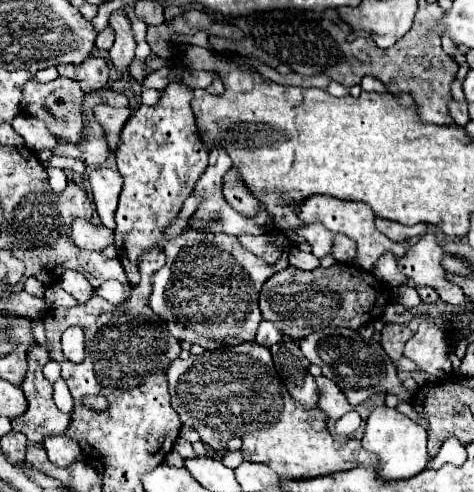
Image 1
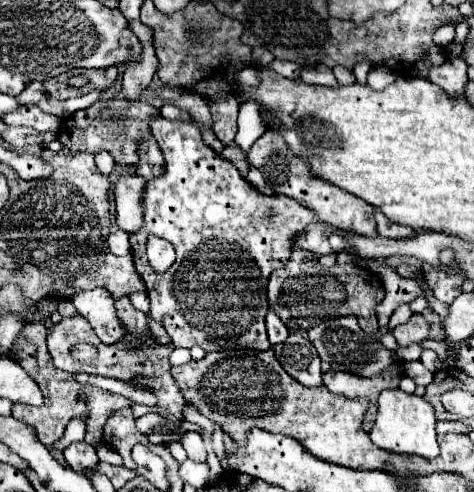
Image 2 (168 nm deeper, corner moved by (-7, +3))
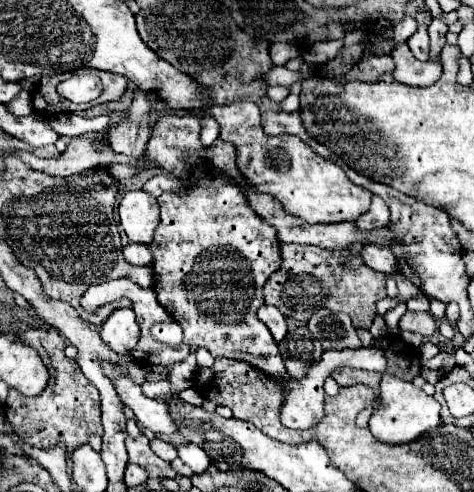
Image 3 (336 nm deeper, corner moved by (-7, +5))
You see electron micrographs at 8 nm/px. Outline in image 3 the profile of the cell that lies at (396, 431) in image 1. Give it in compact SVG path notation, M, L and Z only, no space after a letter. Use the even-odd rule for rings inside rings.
M383 373L379 399L381 399L379 407L373 411L369 419L369 429L383 443L399 445L399 443L415 441L415 437L421 437L423 433L427 433L427 429L435 429L441 421L439 419L441 407L433 397L425 395L425 391L417 389L413 383L407 383L389 373Z

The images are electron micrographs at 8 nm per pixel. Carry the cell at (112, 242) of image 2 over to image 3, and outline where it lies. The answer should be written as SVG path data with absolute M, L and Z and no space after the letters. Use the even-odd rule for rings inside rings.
M129 243L125 249L123 249L123 255L125 259L131 263L131 265L147 265L151 267L153 265L153 253L147 245L135 245L135 243Z

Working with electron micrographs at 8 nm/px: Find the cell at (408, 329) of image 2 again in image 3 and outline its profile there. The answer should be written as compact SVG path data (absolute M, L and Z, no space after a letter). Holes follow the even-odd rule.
M407 311L401 321L399 321L399 327L403 331L413 331L413 333L419 333L419 335L425 335L425 337L431 337L435 333L435 319L429 315L429 313L415 313L415 311Z

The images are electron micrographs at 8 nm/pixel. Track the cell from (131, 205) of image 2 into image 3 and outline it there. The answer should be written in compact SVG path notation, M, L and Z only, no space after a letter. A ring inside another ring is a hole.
M129 191L119 205L119 217L131 243L149 245L159 225L157 199L145 191Z

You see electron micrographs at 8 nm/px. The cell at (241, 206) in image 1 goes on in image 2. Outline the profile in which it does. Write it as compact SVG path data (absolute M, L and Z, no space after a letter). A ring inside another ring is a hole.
M227 145L225 149L223 149L223 153L221 153L227 161L231 161L235 167L237 167L237 171L241 173L241 177L247 177L247 171L249 171L249 161L247 161L247 157L245 157L245 153L241 151L241 147L239 145Z

